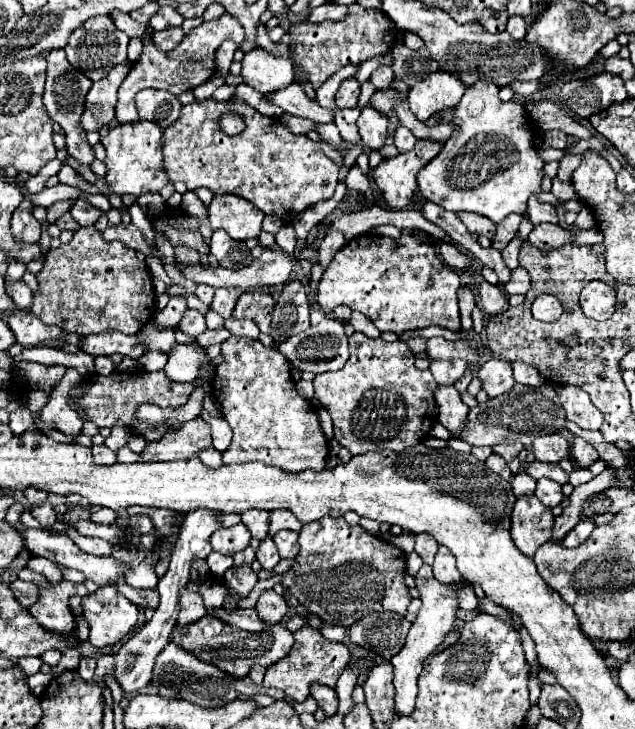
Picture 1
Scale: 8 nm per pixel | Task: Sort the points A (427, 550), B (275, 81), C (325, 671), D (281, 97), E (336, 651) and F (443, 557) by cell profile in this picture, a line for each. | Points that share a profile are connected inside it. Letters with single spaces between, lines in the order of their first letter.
A
B
C E
D
F

